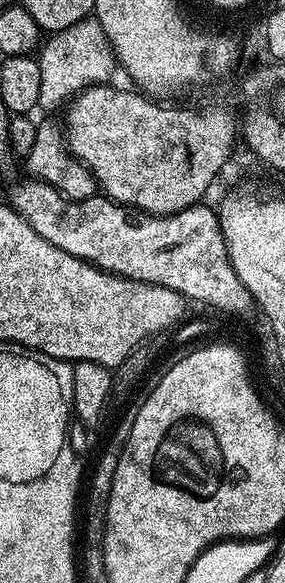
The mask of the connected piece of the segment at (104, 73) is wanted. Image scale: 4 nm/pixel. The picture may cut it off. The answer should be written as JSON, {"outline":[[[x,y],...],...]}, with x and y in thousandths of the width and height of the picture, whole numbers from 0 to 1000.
{"outline":[[[309,41],[204,51],[172,63],[182,65],[172,72],[165,67],[137,81],[133,105],[147,123],[144,190],[196,189],[211,180],[214,187],[270,158],[326,144],[379,144],[396,139],[400,87],[361,57],[326,51]]]}

